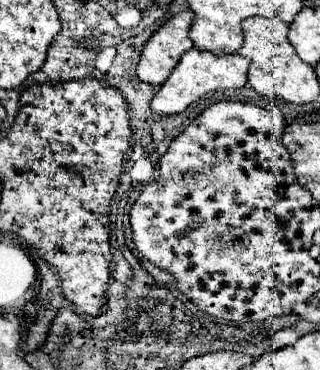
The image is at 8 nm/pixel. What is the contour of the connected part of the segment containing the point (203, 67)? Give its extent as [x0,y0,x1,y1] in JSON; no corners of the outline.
[150,48,250,116]

